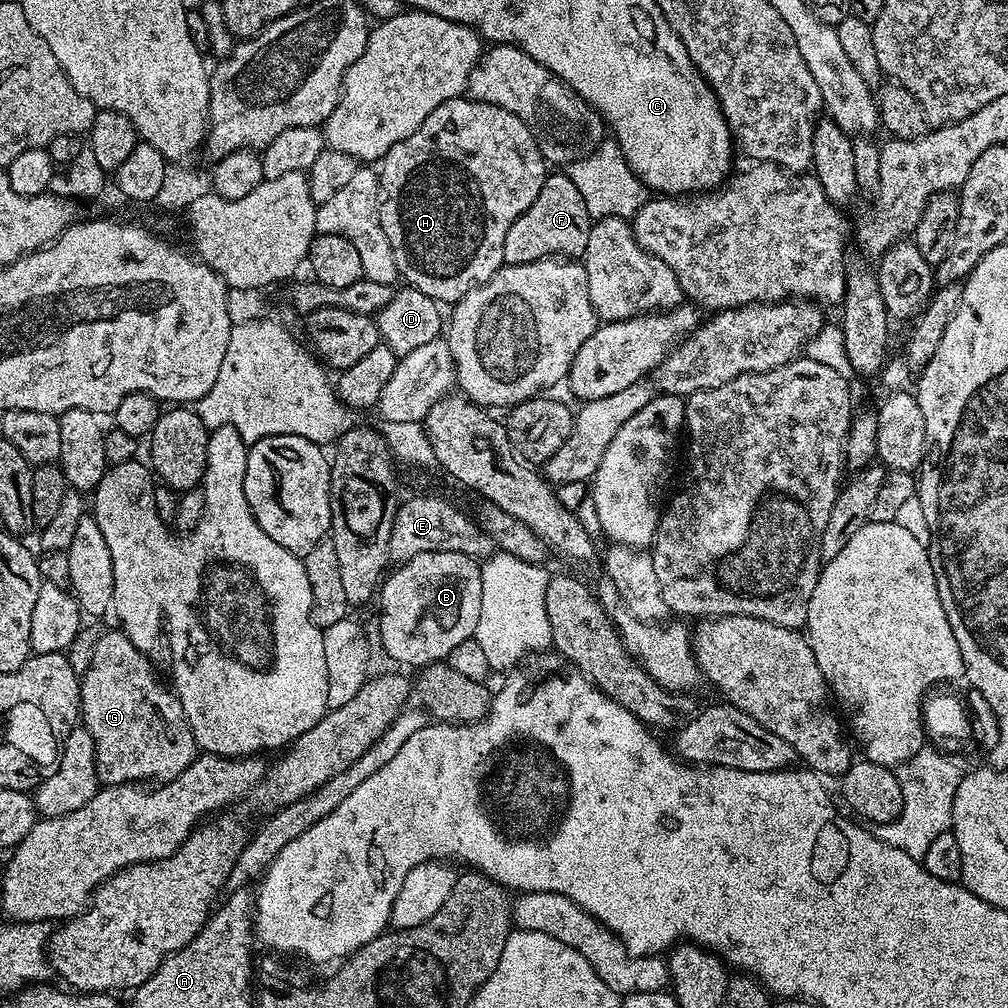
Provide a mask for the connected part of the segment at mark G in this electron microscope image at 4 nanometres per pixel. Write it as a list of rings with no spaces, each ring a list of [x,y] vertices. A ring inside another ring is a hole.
[[[123,630],[97,635],[91,645],[92,661],[80,676],[80,720],[94,738],[96,779],[101,785],[163,782],[178,778],[198,755],[196,739],[188,725],[186,714],[171,687],[156,677],[149,657],[130,642]]]

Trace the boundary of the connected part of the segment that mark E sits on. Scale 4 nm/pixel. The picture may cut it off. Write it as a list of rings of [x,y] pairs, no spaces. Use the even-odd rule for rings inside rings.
[[[412,496],[405,504],[404,501],[397,503],[394,526],[390,530],[389,561],[403,562],[423,552],[457,552],[473,558],[487,558],[493,555],[492,540],[469,513],[468,516],[458,505],[451,504],[444,496]]]

